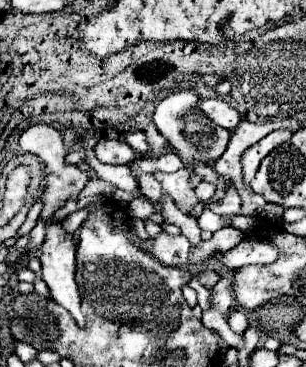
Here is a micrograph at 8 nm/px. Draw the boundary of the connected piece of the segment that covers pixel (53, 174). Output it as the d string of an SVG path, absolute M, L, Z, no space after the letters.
M33 125L29 129L25 129L21 133L21 149L25 153L33 153L37 155L43 163L45 163L45 191L41 195L41 201L43 201L43 211L41 211L41 221L49 221L51 215L65 205L67 199L77 199L79 191L85 187L87 183L87 173L85 171L79 171L75 165L65 165L65 147L63 147L63 139L59 135L59 131L51 125Z

